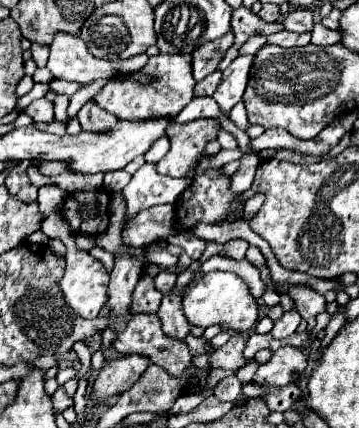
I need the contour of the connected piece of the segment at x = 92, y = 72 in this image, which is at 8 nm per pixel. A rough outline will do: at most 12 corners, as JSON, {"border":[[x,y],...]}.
{"border":[[57,33],[49,71],[87,85],[145,67],[147,55],[119,63],[97,59],[73,35]]}

